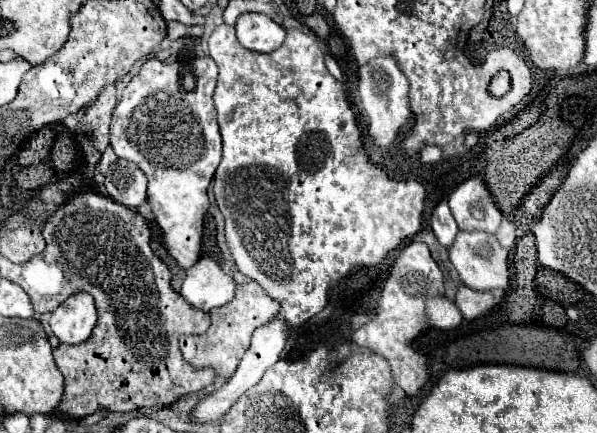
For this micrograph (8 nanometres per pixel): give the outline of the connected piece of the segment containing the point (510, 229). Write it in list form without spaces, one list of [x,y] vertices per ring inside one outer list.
[[[502,220],[500,228],[498,228],[498,232],[496,232],[496,238],[498,238],[498,242],[500,242],[504,248],[510,248],[510,246],[514,244],[514,240],[516,240],[516,228],[514,228],[514,224],[508,222],[508,220]]]

